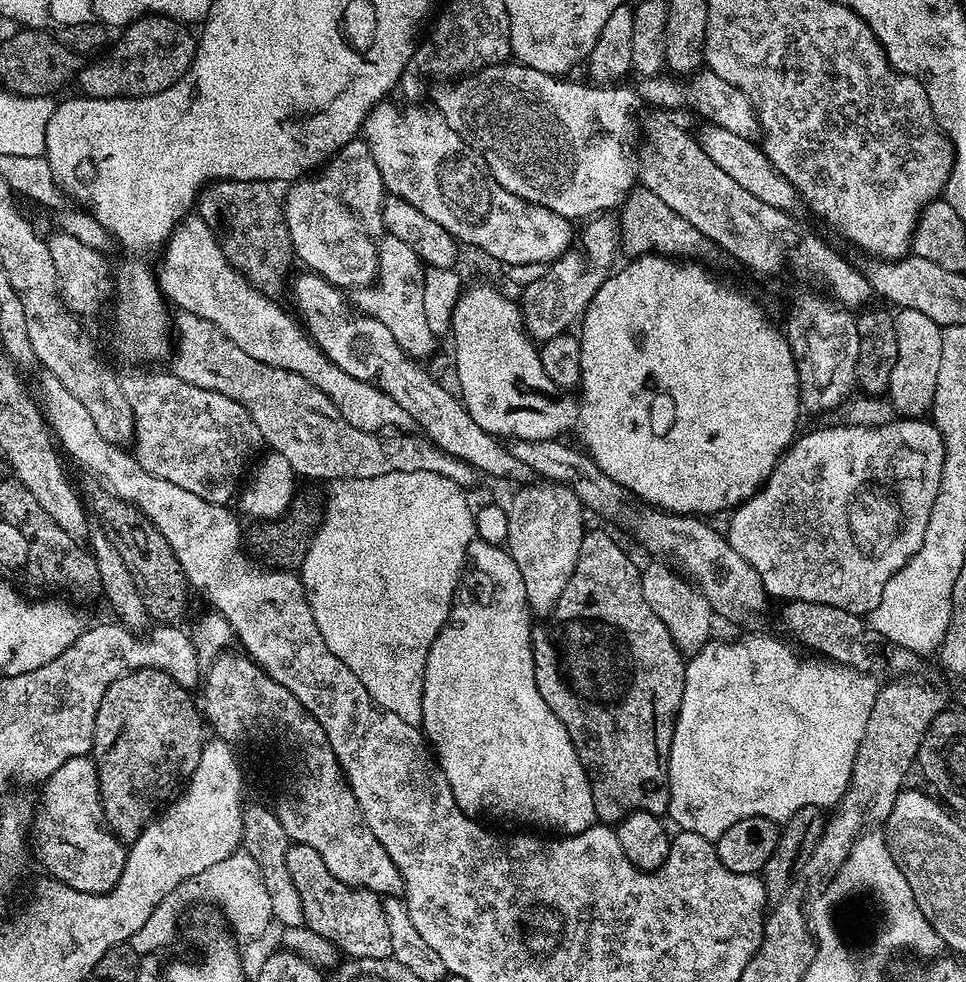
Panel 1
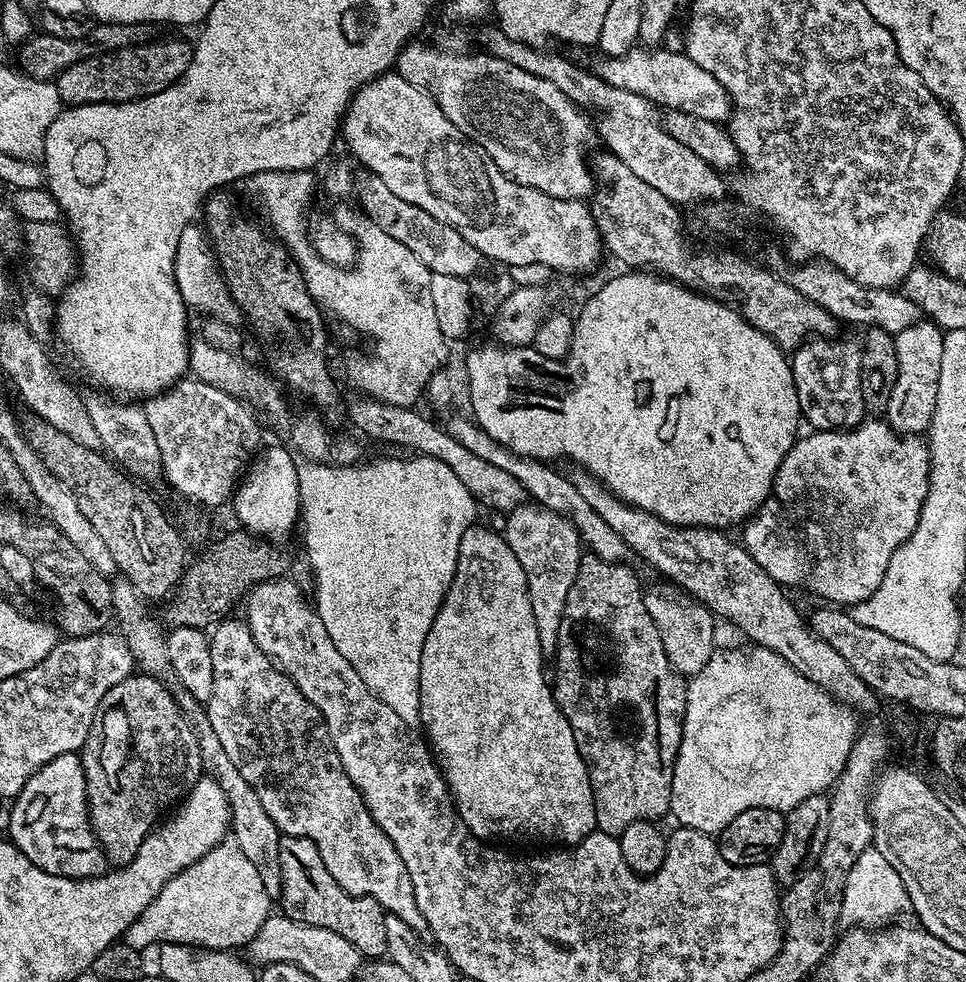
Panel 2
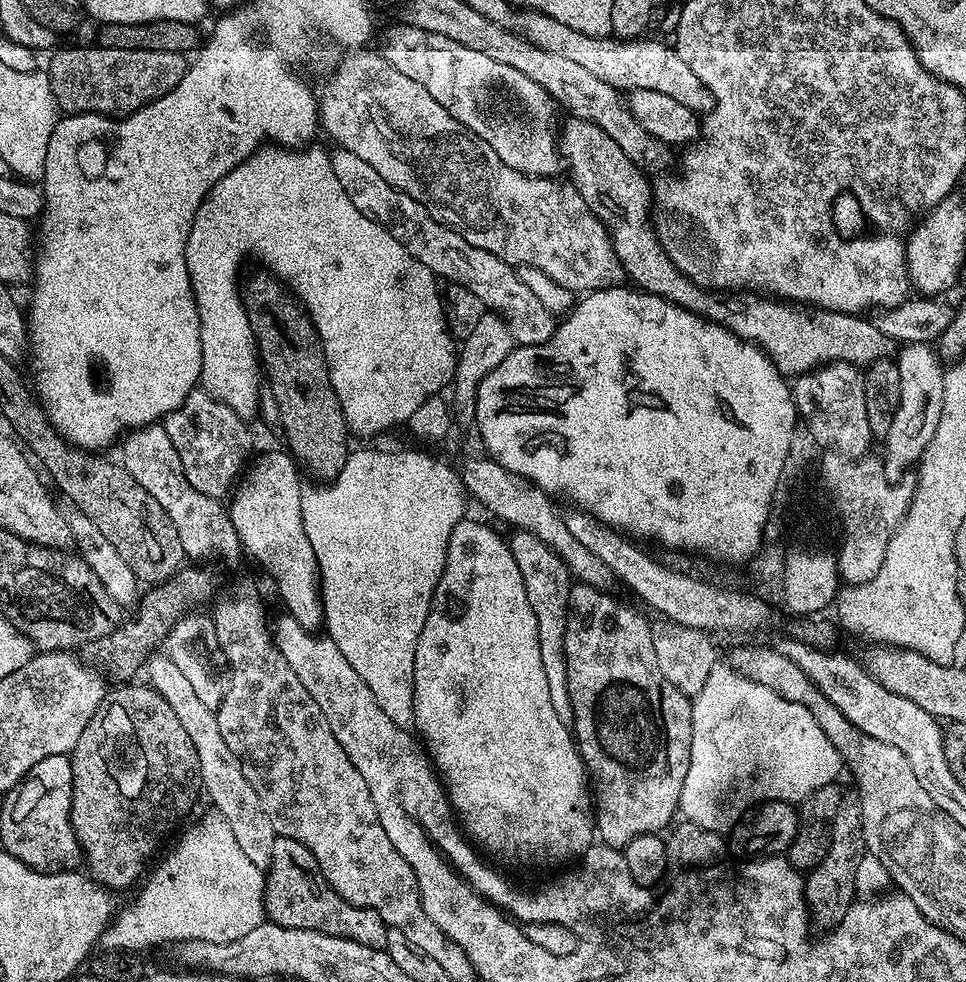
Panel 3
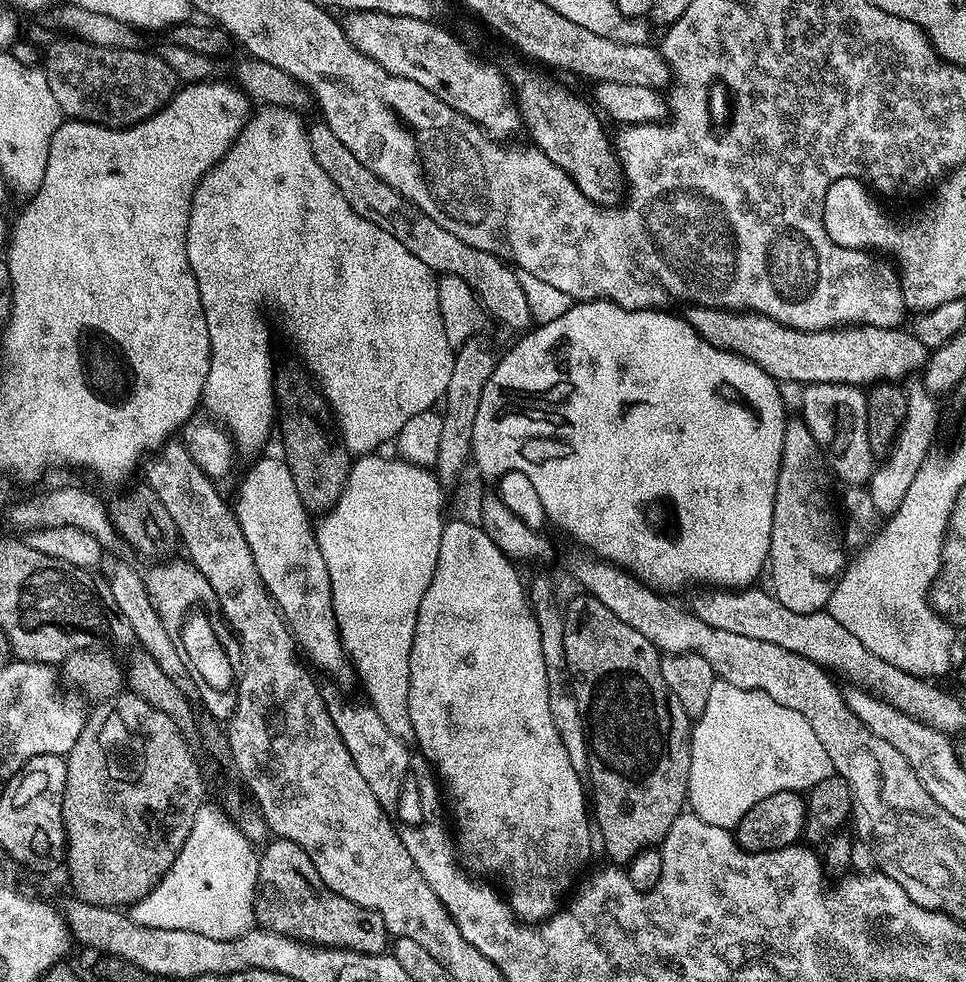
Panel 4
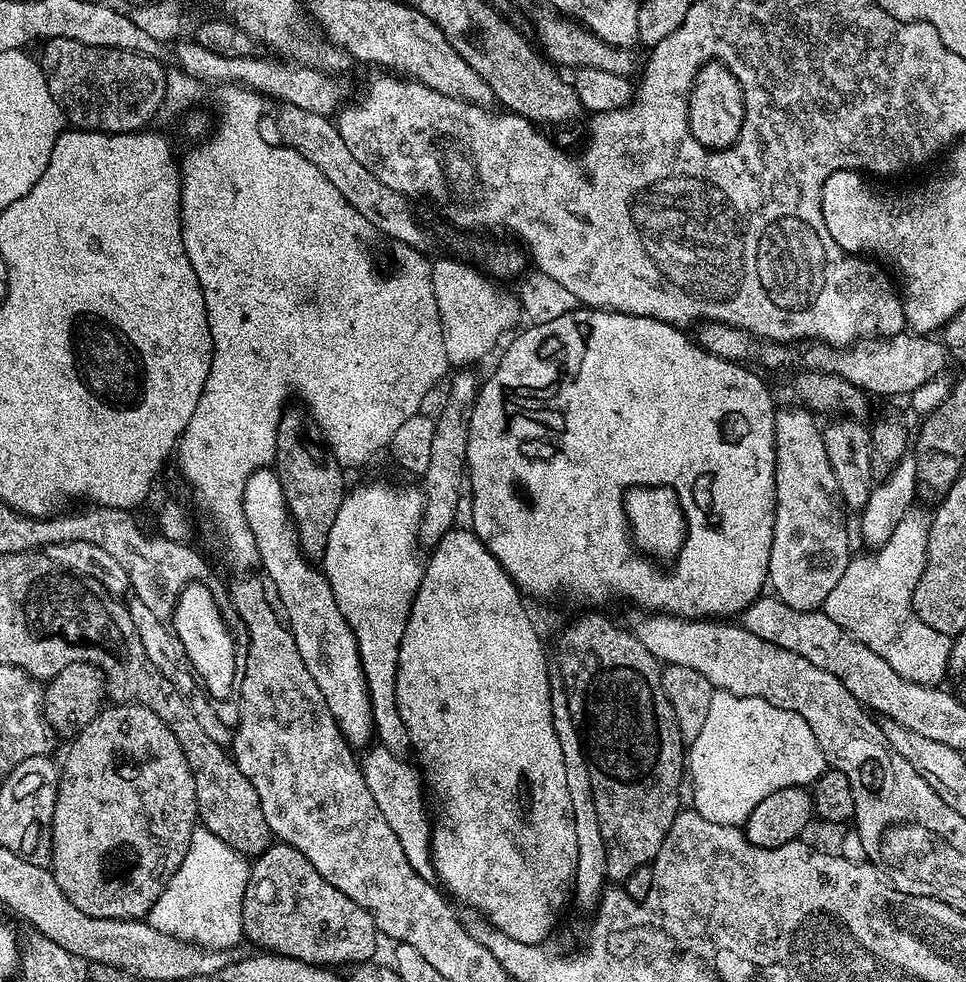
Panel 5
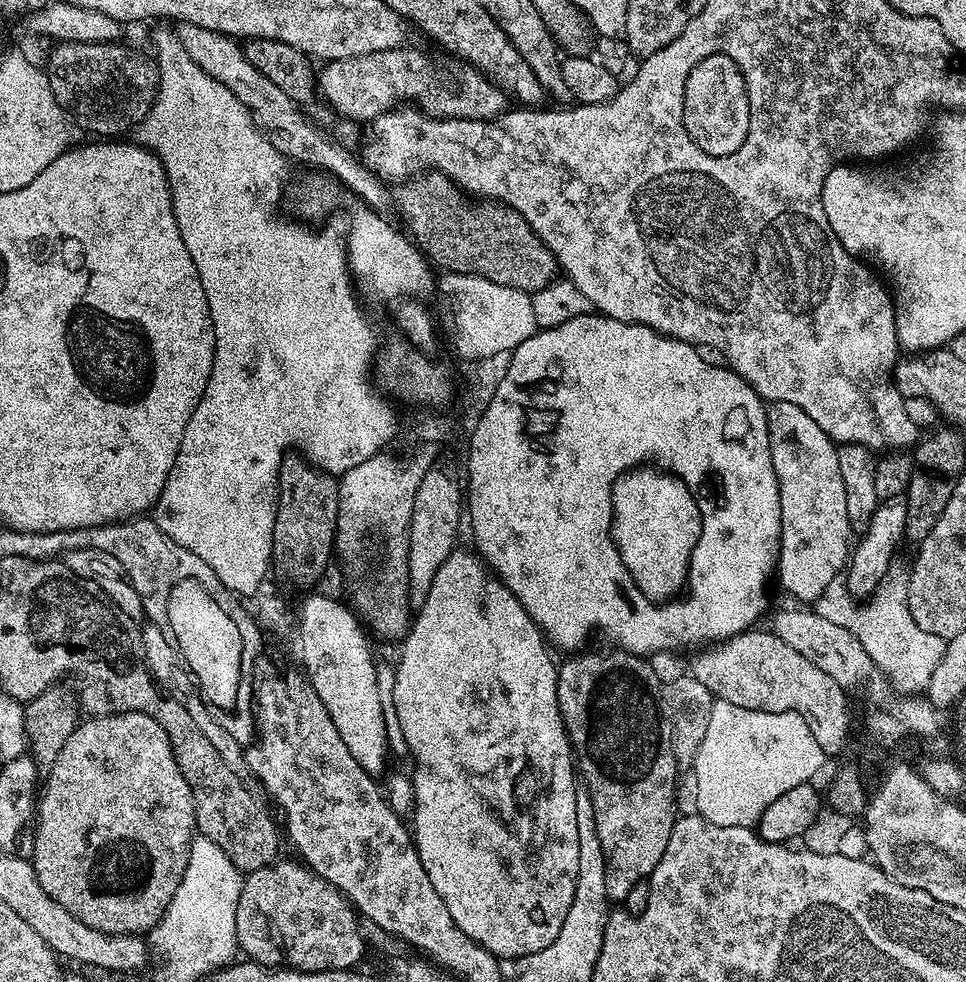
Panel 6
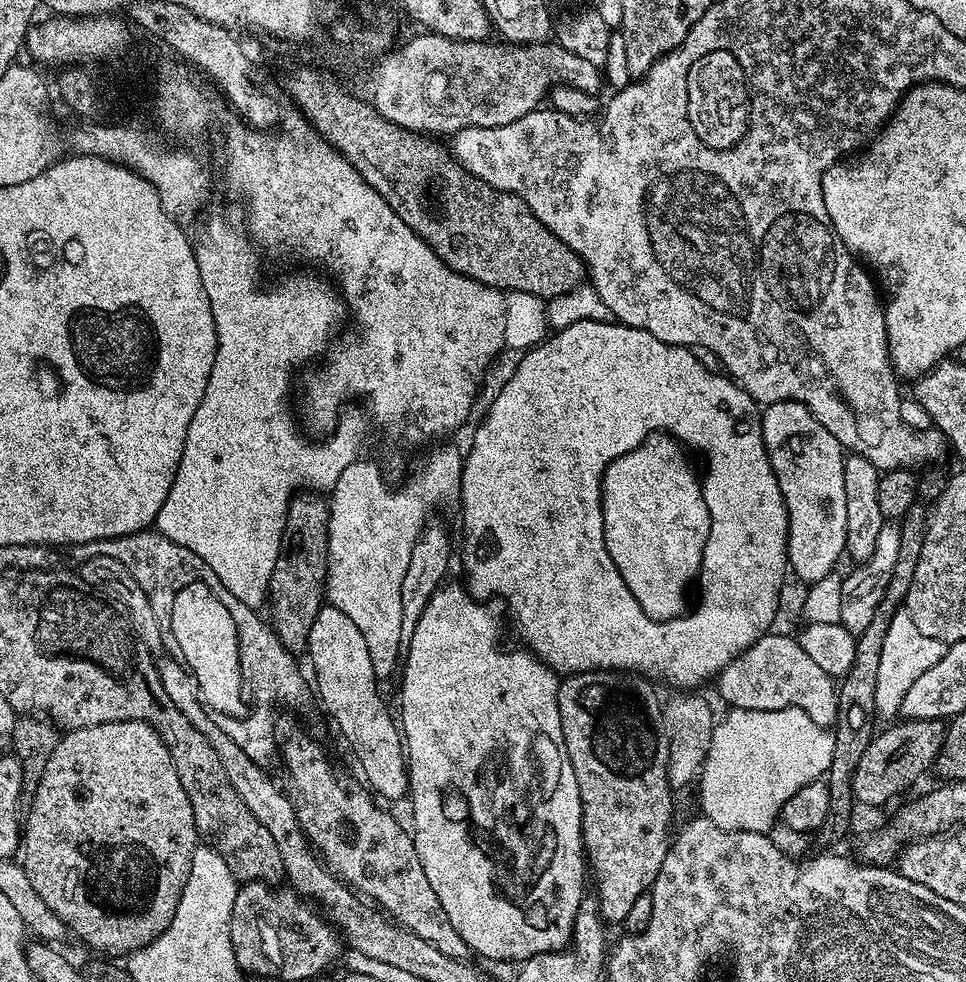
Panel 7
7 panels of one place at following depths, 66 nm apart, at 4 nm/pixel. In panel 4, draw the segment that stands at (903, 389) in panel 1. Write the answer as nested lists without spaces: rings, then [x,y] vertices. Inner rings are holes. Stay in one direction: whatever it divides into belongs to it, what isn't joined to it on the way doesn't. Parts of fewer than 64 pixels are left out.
[[[923,386],[907,393],[906,414],[901,419],[896,441],[888,455],[879,461],[873,471],[868,488],[872,499],[872,507],[877,513],[891,514],[898,510],[902,498],[906,498],[906,490],[910,490],[910,482],[914,482],[914,474],[924,465],[924,460],[933,451],[932,438],[936,432],[936,422],[940,418],[940,408],[936,405],[937,397]]]

